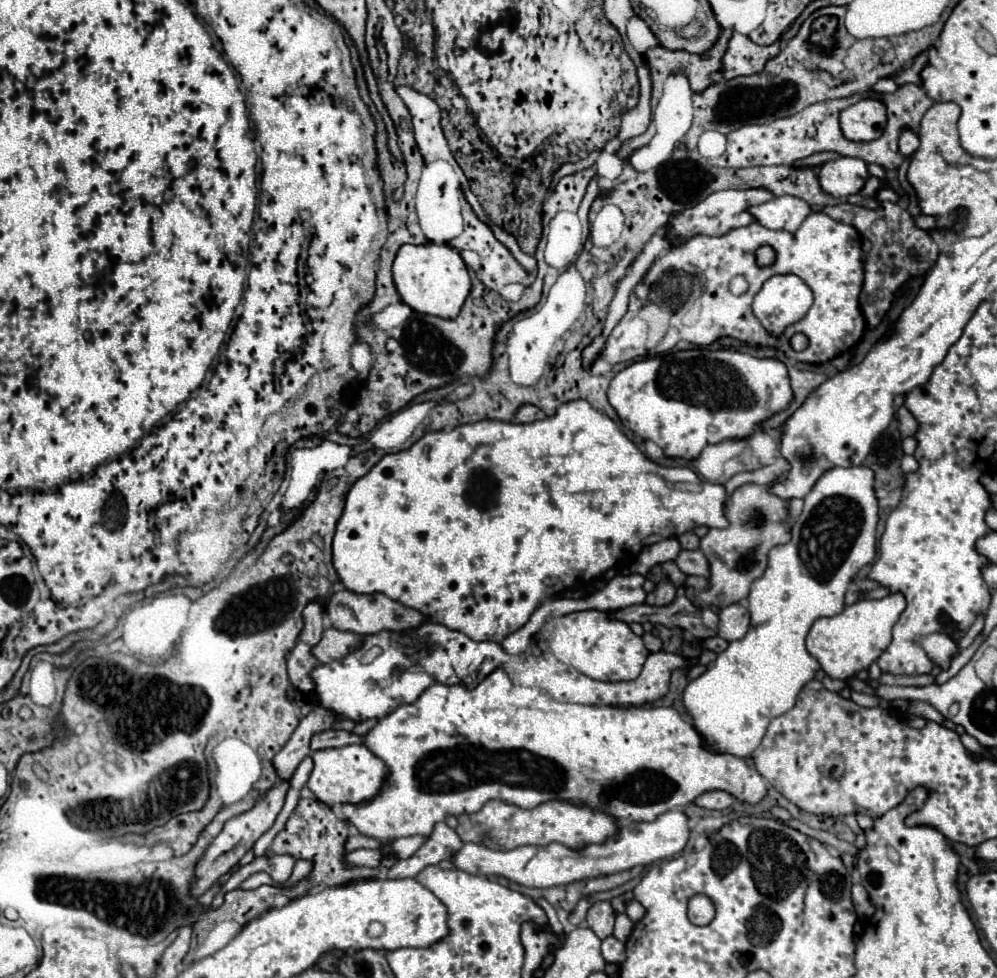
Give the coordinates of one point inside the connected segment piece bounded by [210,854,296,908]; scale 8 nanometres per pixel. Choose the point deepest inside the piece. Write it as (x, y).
(279, 867)

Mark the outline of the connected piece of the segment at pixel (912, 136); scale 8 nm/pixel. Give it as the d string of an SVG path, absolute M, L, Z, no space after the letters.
M904 130L904 134L900 136L900 152L904 156L912 156L920 146L920 140L918 140L918 134L912 132L912 130Z

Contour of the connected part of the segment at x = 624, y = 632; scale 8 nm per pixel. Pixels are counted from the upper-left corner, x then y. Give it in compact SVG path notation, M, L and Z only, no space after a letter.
M580 610L566 616L548 618L540 630L540 636L548 642L548 650L566 666L576 668L588 678L600 682L622 682L638 678L648 650L626 622L610 620L608 612L600 610Z

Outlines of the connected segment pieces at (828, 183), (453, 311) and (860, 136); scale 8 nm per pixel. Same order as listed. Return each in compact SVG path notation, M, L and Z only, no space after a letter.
M848 156L822 164L818 172L820 188L834 198L844 198L848 194L860 192L866 178L868 178L866 162Z
M404 244L400 246L394 264L392 264L392 280L400 294L400 300L410 306L414 312L432 314L440 318L456 318L468 292L470 292L470 276L468 268L458 254L448 244Z
M864 98L840 112L840 130L844 138L852 142L872 142L880 138L884 122L884 102L876 102L876 98Z

